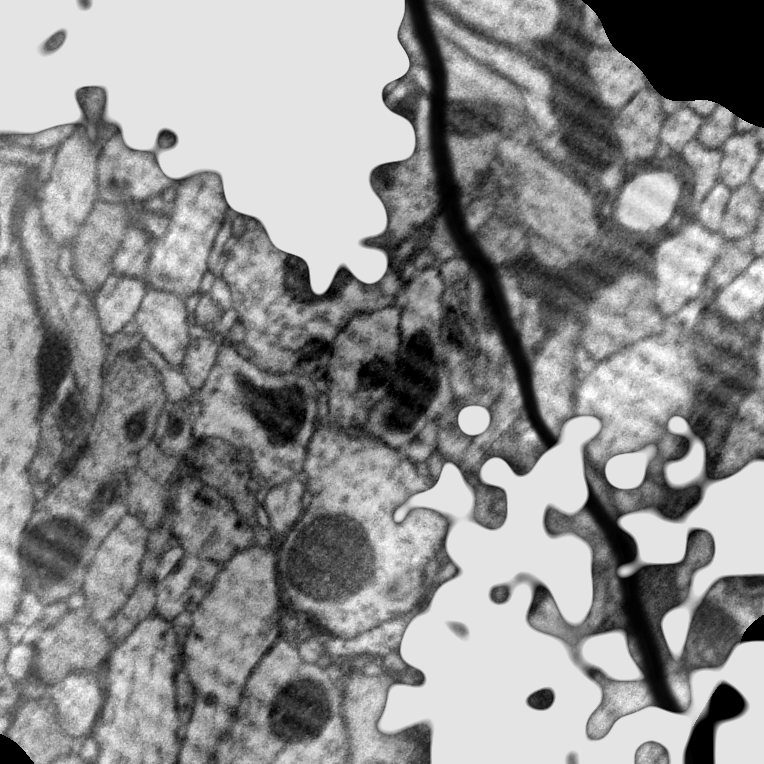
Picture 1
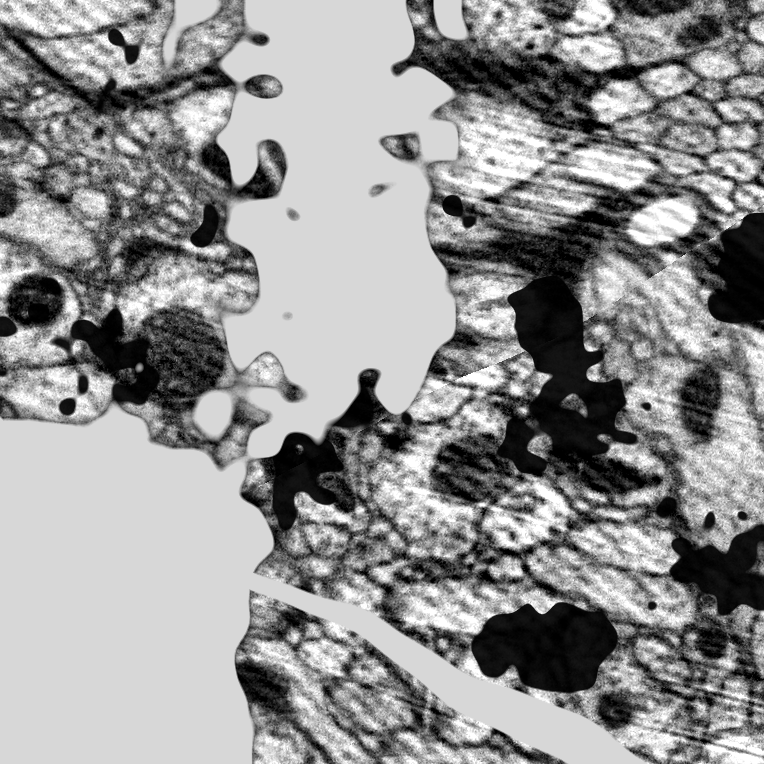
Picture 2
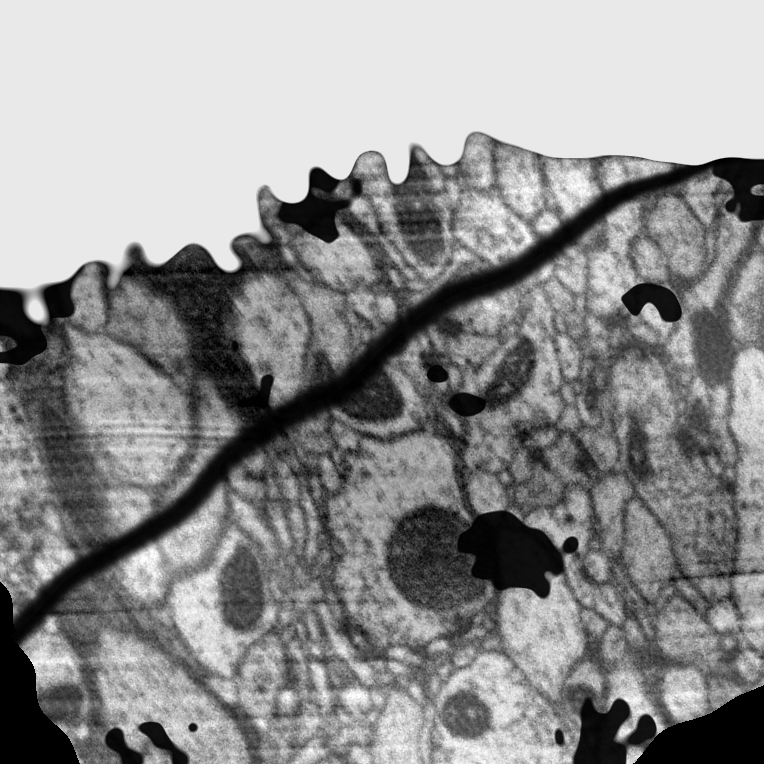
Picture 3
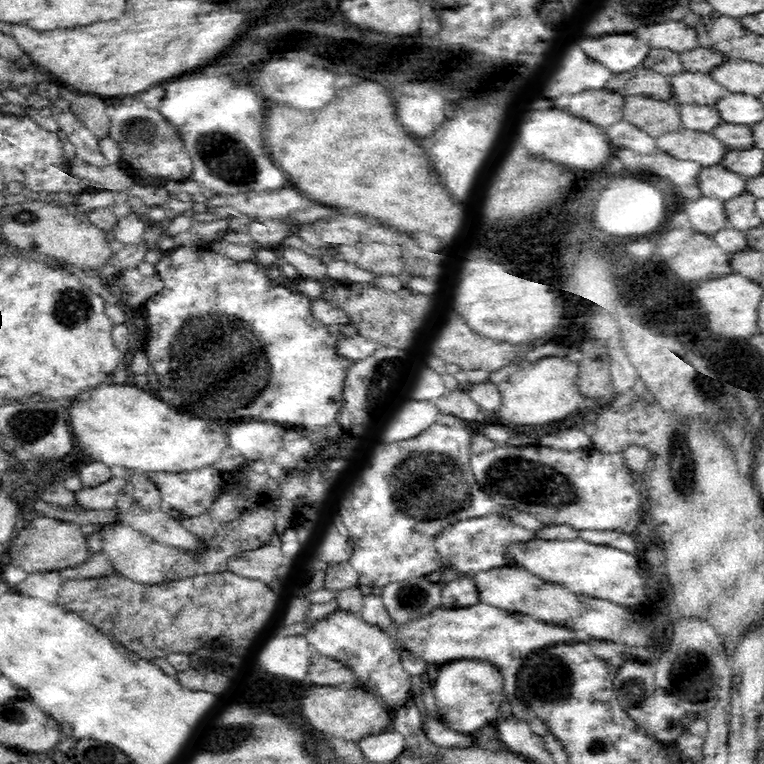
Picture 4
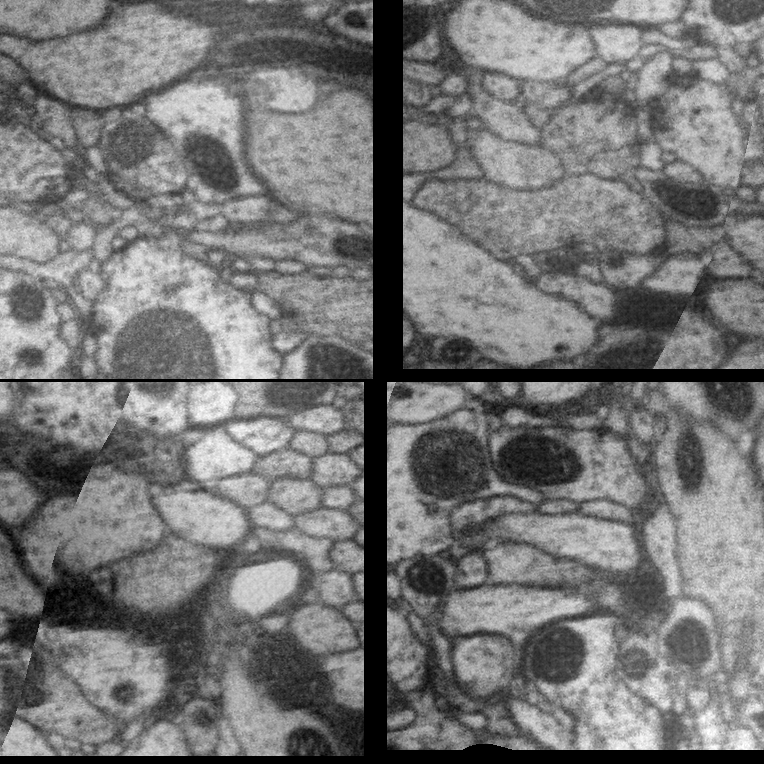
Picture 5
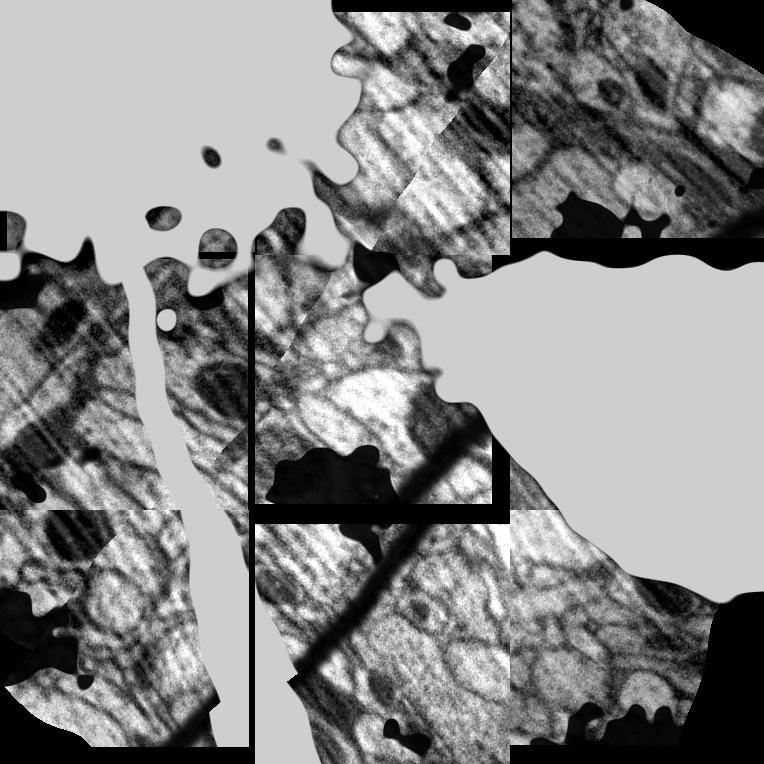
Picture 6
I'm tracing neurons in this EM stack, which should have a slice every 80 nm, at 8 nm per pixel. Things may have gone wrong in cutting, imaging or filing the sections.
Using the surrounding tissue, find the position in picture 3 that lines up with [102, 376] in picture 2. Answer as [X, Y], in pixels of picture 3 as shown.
[500, 615]

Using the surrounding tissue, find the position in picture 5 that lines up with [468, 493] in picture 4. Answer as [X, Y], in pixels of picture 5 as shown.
[488, 474]

